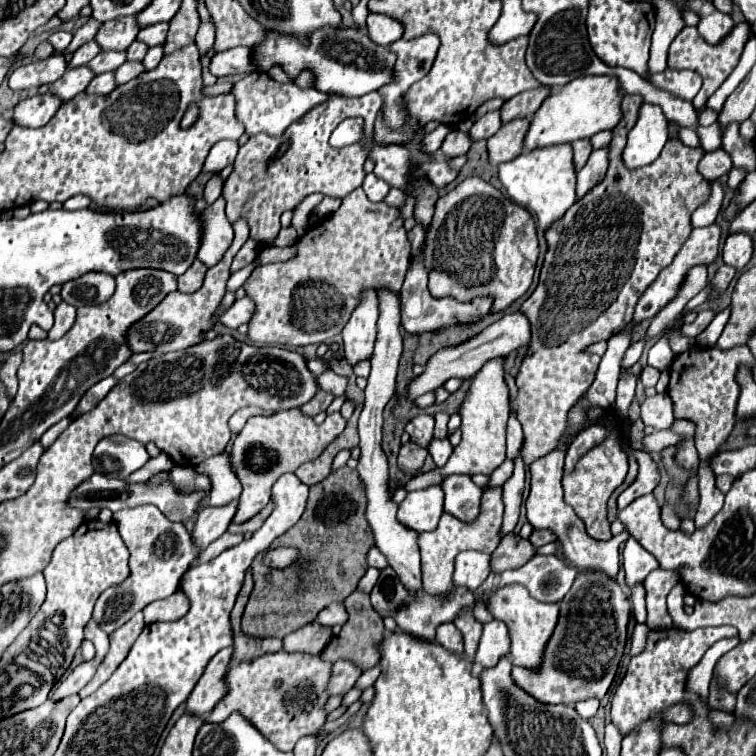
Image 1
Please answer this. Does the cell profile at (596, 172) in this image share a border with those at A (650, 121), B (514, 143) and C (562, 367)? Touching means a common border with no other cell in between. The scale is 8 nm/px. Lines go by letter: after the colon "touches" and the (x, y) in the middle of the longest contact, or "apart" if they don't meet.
A: apart
B: apart
C: touches (602, 178)

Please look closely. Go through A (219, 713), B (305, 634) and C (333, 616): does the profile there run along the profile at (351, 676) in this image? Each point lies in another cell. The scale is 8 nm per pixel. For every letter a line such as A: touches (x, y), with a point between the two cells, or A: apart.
A: touches (328, 680)
B: apart
C: apart

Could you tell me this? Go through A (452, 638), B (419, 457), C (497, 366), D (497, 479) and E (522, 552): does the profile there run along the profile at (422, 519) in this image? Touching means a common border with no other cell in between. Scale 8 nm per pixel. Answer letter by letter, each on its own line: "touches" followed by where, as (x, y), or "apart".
A: apart
B: apart
C: touches (423, 488)
D: apart
E: apart

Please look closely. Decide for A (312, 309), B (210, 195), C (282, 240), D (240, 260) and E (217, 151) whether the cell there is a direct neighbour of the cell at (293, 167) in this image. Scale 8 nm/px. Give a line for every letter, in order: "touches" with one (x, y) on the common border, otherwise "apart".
A: touches (351, 191)
B: touches (222, 188)
C: touches (276, 236)
D: touches (255, 241)
E: touches (236, 155)

